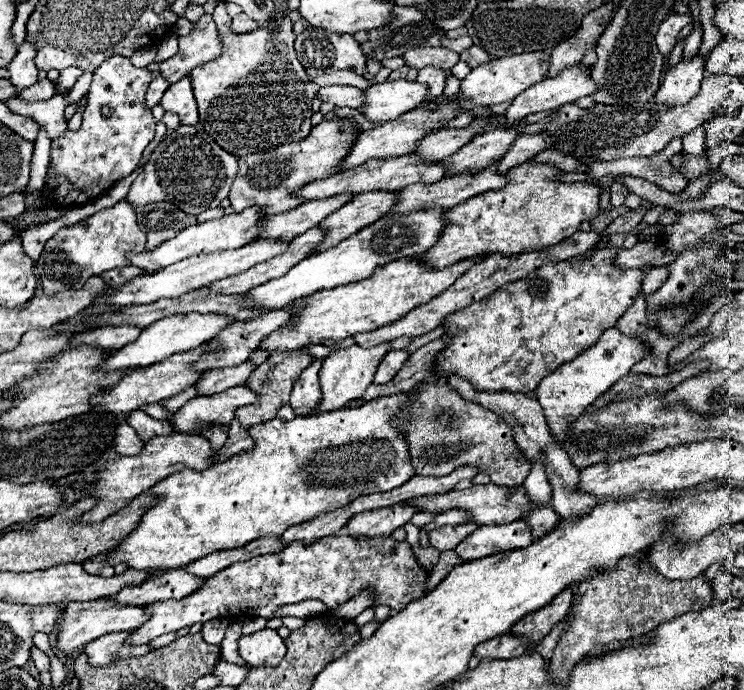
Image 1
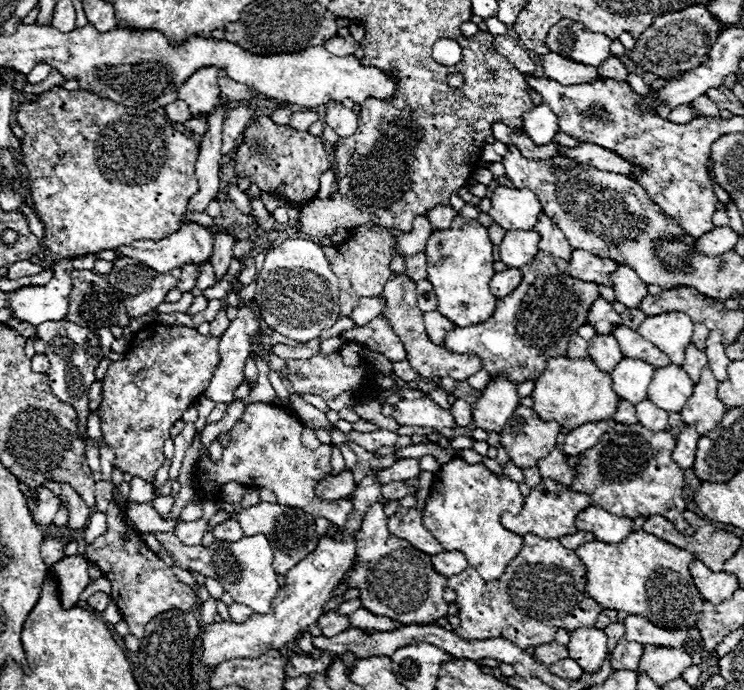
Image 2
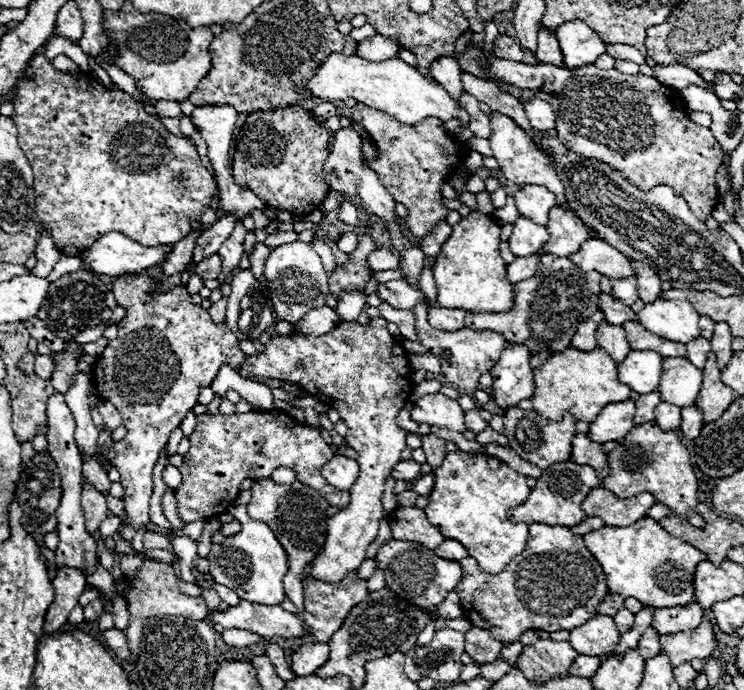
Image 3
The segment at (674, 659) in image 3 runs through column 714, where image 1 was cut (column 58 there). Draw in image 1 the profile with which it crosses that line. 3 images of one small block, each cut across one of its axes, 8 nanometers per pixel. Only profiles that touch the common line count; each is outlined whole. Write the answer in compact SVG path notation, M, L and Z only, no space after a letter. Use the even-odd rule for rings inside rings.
M88 600L88 602L80 602L80 604L68 604L64 616L62 616L62 624L60 624L60 634L58 634L58 650L60 654L72 654L82 650L88 642L110 634L110 632L122 632L122 630L132 630L132 628L140 628L146 620L148 620L148 612L142 606L128 606L128 604L120 604L116 600Z

